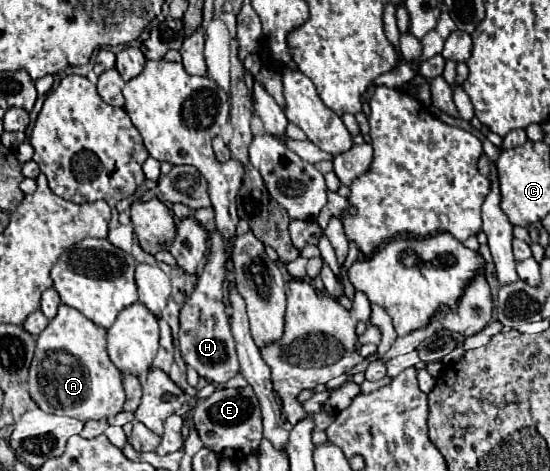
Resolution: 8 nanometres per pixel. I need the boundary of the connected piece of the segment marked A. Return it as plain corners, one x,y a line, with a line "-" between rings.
61,304
53,320
37,338
29,368
29,394
43,412
73,416
81,422
115,416
123,410
123,374
107,354
107,330
93,324
79,310

